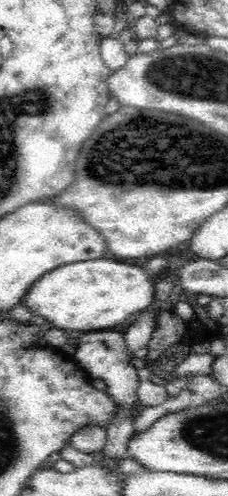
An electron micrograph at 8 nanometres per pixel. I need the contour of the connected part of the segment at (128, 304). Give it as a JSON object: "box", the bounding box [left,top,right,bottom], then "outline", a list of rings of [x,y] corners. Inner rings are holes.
{"box":[22,257,156,339],"outline":[[[114,257],[77,261],[61,265],[42,275],[22,297],[22,305],[43,315],[54,328],[66,329],[69,339],[78,334],[106,330],[120,325],[134,313],[156,301],[155,284],[148,268],[126,264]]]}

